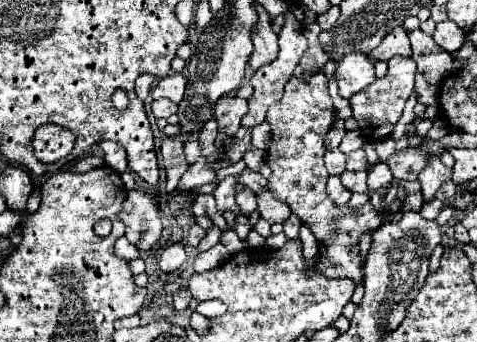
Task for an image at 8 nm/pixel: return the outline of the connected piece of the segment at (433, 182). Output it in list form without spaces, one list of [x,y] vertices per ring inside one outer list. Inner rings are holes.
[[[430,159],[430,167],[426,167],[426,171],[422,171],[422,175],[418,175],[418,181],[422,183],[424,201],[430,203],[434,199],[436,191],[442,187],[442,183],[446,183],[450,177],[452,177],[452,169],[442,165],[440,159]]]

